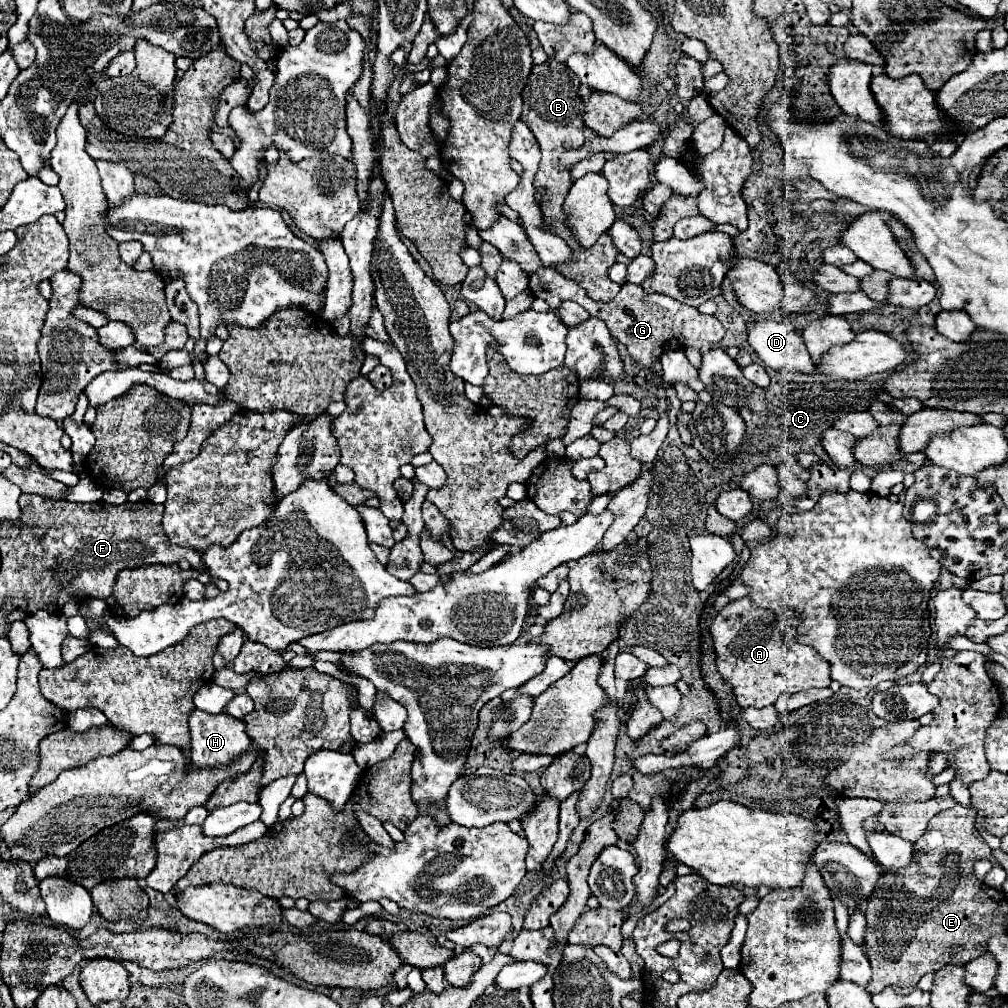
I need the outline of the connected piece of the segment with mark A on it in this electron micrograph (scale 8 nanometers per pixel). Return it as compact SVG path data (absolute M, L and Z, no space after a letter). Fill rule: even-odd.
M737 599L725 605L709 625L713 651L717 655L717 671L723 681L731 685L739 707L767 707L775 705L781 693L799 693L813 687L829 687L831 667L811 649L797 641L787 641L777 627L775 617L765 609L751 607L751 601Z

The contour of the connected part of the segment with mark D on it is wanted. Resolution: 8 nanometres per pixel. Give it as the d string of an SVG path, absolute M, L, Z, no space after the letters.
M757 319L747 325L747 343L759 355L759 359L775 369L793 369L799 373L809 373L815 369L803 339L791 321Z

